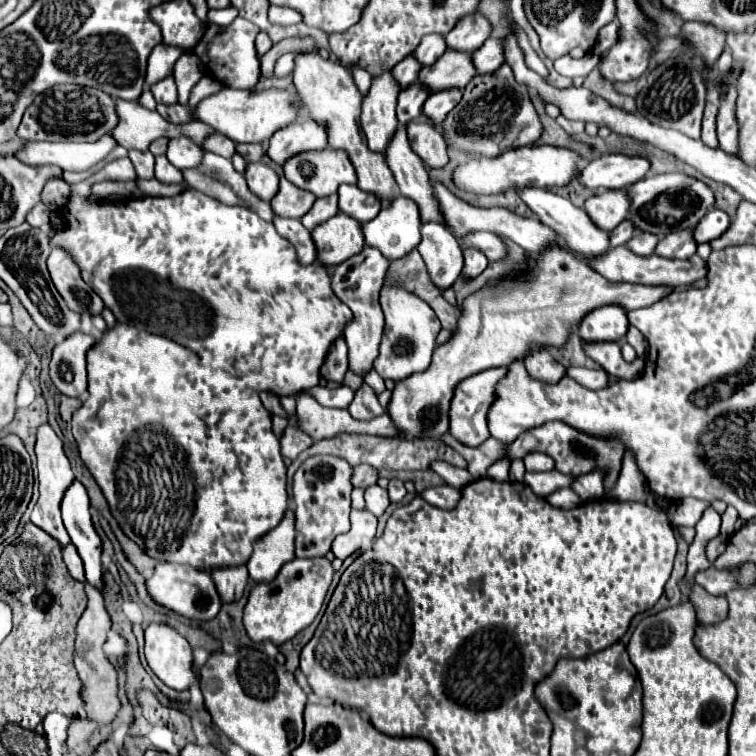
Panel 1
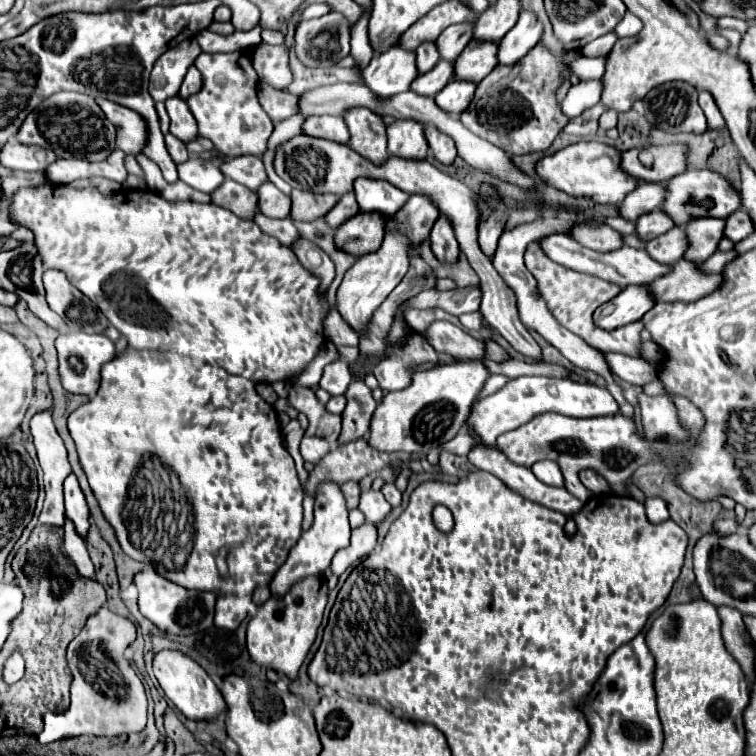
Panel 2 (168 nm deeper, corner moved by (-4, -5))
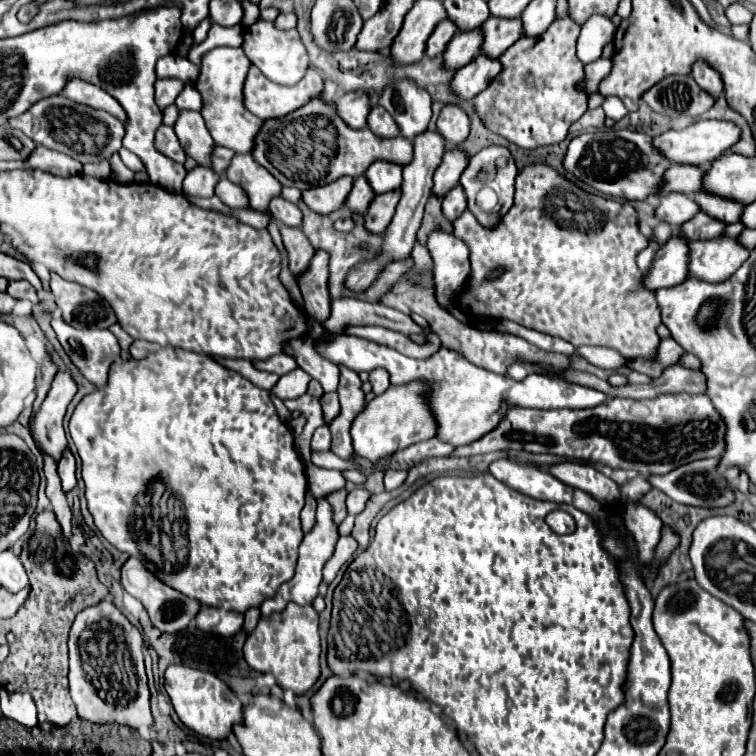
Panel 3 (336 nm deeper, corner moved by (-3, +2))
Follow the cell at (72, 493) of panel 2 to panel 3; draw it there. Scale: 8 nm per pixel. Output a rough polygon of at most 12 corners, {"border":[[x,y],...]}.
{"border":[[70,450],[58,462],[62,490],[76,486],[76,462]]}

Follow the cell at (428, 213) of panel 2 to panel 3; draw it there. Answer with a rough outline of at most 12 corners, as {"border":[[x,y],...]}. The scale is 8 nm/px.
{"border":[[446,152],[434,172],[432,194],[444,198],[460,180],[468,160]]}

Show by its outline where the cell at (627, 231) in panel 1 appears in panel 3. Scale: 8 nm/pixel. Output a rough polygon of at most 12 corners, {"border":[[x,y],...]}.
{"border":[[678,192],[662,196],[654,214],[660,222],[682,226],[696,202]]}

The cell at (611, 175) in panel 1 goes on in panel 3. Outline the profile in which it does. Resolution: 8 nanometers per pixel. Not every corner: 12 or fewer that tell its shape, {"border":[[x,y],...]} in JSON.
{"border":[[698,120],[652,138],[676,164],[706,168],[740,136],[738,126]]}

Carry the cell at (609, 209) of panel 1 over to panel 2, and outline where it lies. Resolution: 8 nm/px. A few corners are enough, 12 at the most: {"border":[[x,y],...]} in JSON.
{"border":[[645,181],[619,205],[635,221],[659,209],[665,185]]}

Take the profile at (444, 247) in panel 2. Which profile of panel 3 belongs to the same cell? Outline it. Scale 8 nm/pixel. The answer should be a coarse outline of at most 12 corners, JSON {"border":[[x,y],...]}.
{"border":[[462,186],[452,188],[442,200],[442,214],[448,222],[466,210]]}

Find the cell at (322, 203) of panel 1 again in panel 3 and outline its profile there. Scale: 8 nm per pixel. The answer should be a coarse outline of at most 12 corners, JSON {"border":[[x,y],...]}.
{"border":[[366,178],[354,180],[344,206],[352,212],[366,212],[374,198]]}

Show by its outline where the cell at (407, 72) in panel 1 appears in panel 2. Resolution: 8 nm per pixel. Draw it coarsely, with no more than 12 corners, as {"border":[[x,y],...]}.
{"border":[[433,41],[421,43],[417,53],[419,73],[431,71],[441,59]]}

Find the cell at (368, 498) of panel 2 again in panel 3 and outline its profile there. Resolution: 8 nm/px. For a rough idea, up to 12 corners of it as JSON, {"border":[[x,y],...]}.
{"border":[[366,488],[348,494],[348,514],[360,514],[370,500]]}

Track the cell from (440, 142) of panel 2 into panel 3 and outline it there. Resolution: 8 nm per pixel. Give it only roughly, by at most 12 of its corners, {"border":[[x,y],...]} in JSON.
{"border":[[444,106],[436,128],[458,146],[468,136],[468,116]]}

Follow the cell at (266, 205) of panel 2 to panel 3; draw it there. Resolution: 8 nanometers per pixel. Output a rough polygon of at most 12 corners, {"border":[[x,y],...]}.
{"border":[[282,196],[268,204],[268,212],[288,226],[302,224],[298,206]]}

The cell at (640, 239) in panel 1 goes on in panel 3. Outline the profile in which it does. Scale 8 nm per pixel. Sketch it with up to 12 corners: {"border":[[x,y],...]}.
{"border":[[698,212],[678,232],[692,240],[722,234],[724,224]]}

